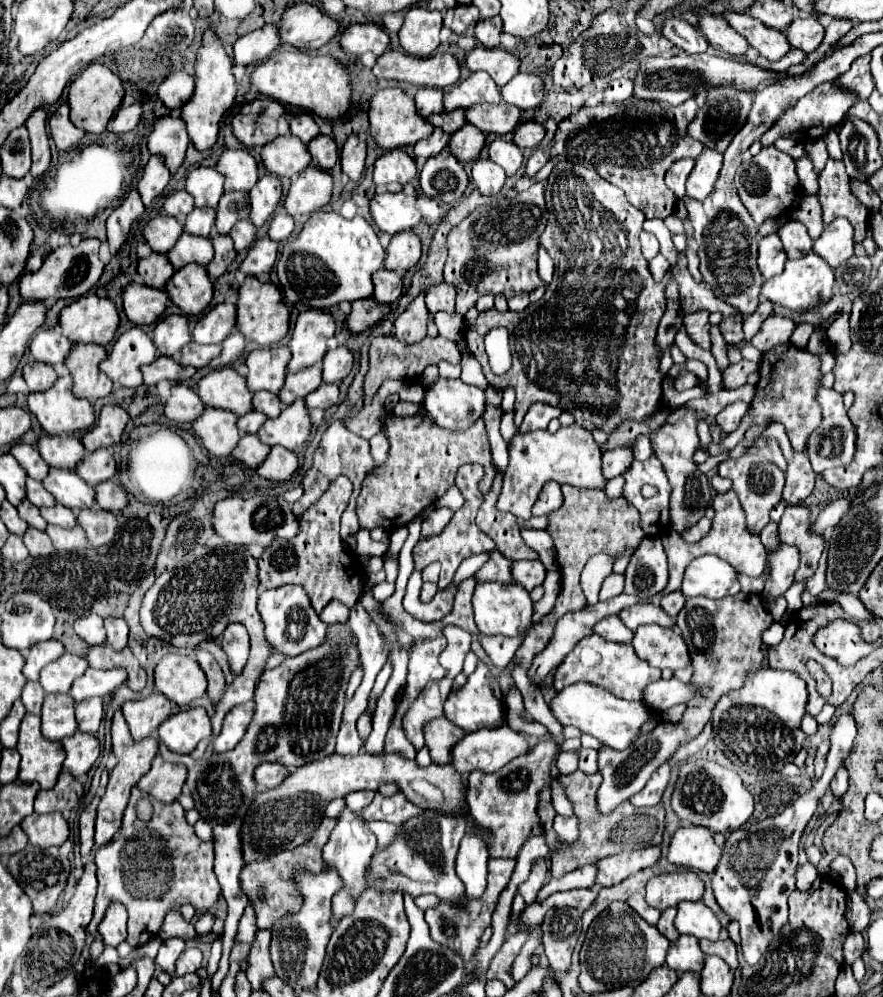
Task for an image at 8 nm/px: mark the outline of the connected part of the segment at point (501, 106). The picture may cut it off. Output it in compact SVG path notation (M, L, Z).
M481 102L465 110L465 118L469 124L477 126L485 134L497 134L497 136L513 132L519 124L519 116L521 110L507 102L499 102L499 104Z

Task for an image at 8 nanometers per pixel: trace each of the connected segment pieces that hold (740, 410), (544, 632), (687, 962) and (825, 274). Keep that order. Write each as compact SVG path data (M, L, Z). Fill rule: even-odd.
M733 402L733 404L727 404L719 414L717 414L717 424L721 426L723 432L733 432L735 426L739 426L741 418L745 416L747 412L747 404L745 402Z
M563 484L563 496L565 502L559 510L549 514L549 536L553 538L555 544L555 552L557 552L557 564L559 564L559 572L563 574L563 592L559 594L555 608L551 610L551 614L547 614L547 618L543 618L543 622L539 622L539 626L531 628L531 634L525 636L521 648L517 650L515 658L511 660L511 664L505 668L507 674L511 674L515 664L521 664L523 668L529 670L533 656L543 650L547 646L547 642L551 640L555 622L573 610L581 610L587 602L581 596L581 588L579 588L579 574L583 570L583 566L587 564L587 560L595 554L615 554L615 558L619 556L631 556L633 550L631 546L639 546L639 542L645 538L643 530L639 530L639 512L627 502L625 498L615 498L615 500L607 500L605 492L601 489L577 488L569 484Z
M679 936L675 944L671 944L667 952L667 966L677 974L683 972L701 972L705 954L699 950L699 940L691 936Z
M809 252L807 256L799 258L799 260L787 260L785 262L785 270L777 276L773 276L771 280L767 280L761 288L761 294L771 300L771 302L779 302L781 306L787 306L791 310L799 310L799 308L813 308L825 300L831 298L831 286L835 282L835 274L829 268L829 264L819 258L817 254Z

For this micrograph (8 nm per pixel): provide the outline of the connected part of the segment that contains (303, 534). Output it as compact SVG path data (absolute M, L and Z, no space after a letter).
M335 478L329 484L327 492L311 506L311 510L305 510L305 514L299 518L301 532L291 540L275 538L275 542L265 548L265 552L257 560L261 588L269 590L285 584L299 584L309 594L311 606L317 610L317 614L331 600L341 600L349 608L357 602L365 580L363 570L353 556L341 550L339 536L339 520L343 510L347 508L351 492L353 484L349 478Z

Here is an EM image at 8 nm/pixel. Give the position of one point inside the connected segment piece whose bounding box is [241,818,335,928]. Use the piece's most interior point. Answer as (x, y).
(266, 883)

